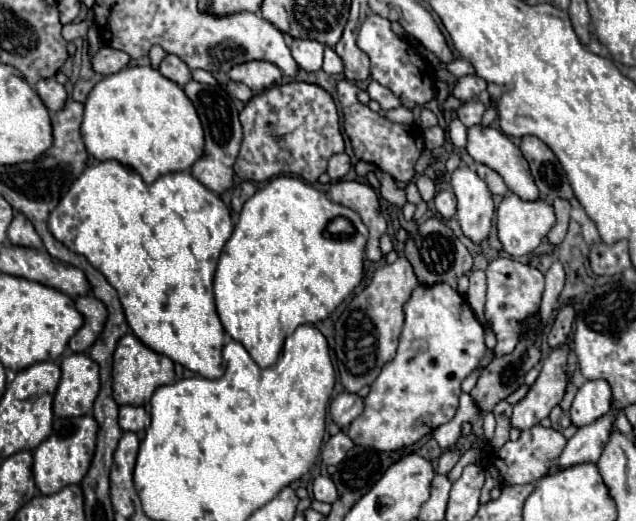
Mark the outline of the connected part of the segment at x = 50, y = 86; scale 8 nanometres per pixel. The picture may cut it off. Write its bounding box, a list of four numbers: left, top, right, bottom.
[35,78,67,112]

